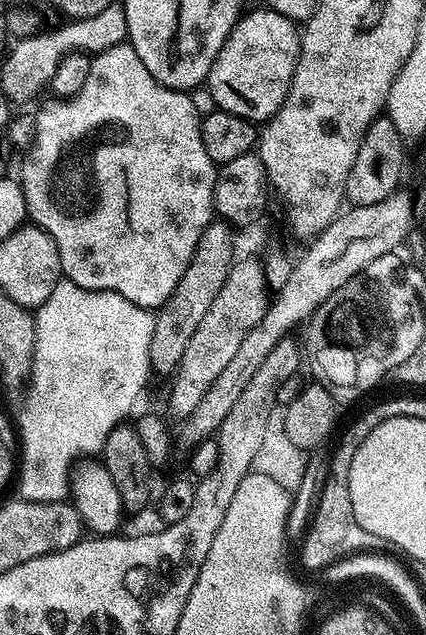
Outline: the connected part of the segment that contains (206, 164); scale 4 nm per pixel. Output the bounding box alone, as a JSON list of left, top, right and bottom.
[20,43,218,311]

